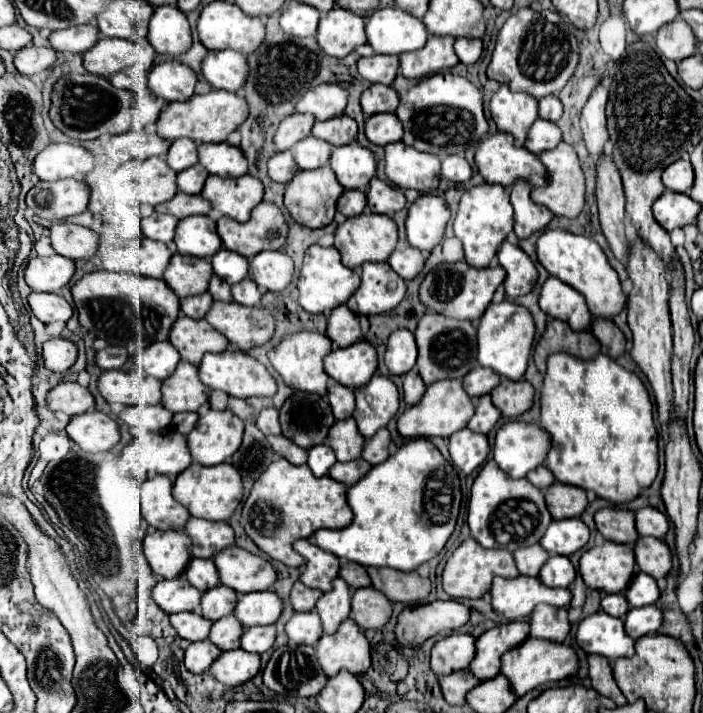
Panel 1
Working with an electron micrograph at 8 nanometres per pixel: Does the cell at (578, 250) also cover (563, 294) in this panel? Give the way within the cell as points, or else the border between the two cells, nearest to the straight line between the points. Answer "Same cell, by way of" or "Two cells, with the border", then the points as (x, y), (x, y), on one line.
Two cells, with the border (551, 275), (569, 284), (574, 290), (577, 290), (584, 296), (593, 319)

